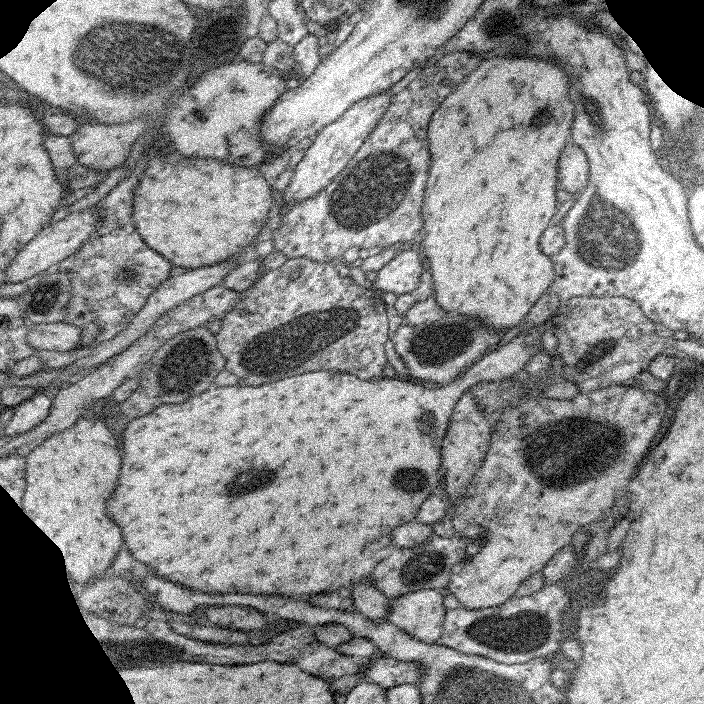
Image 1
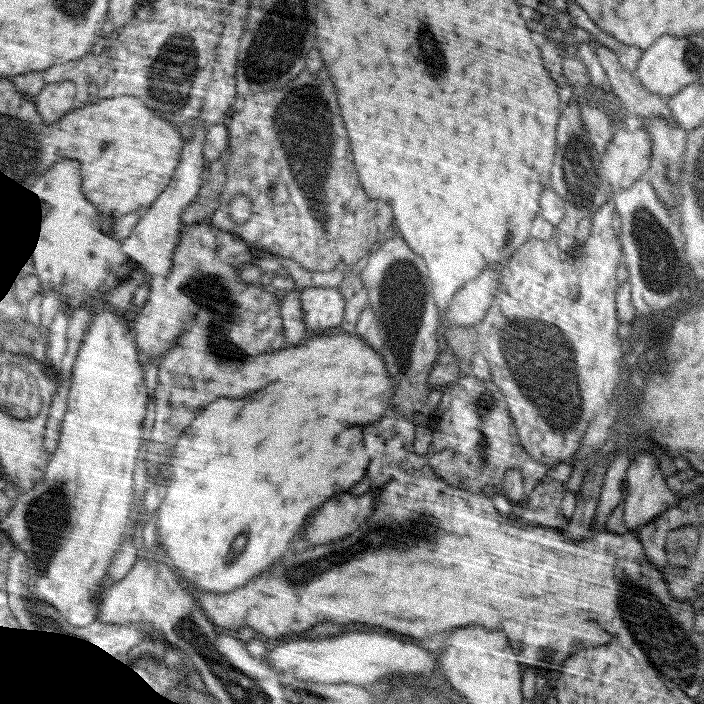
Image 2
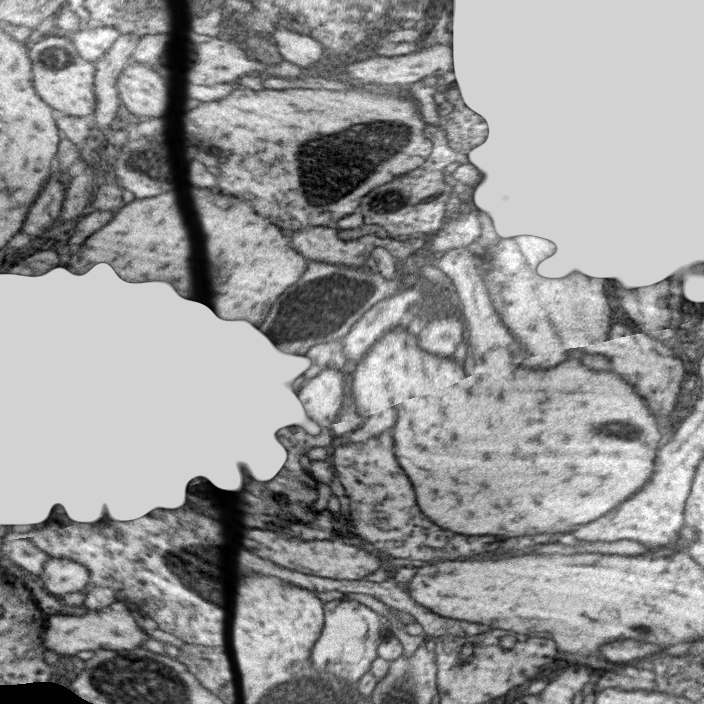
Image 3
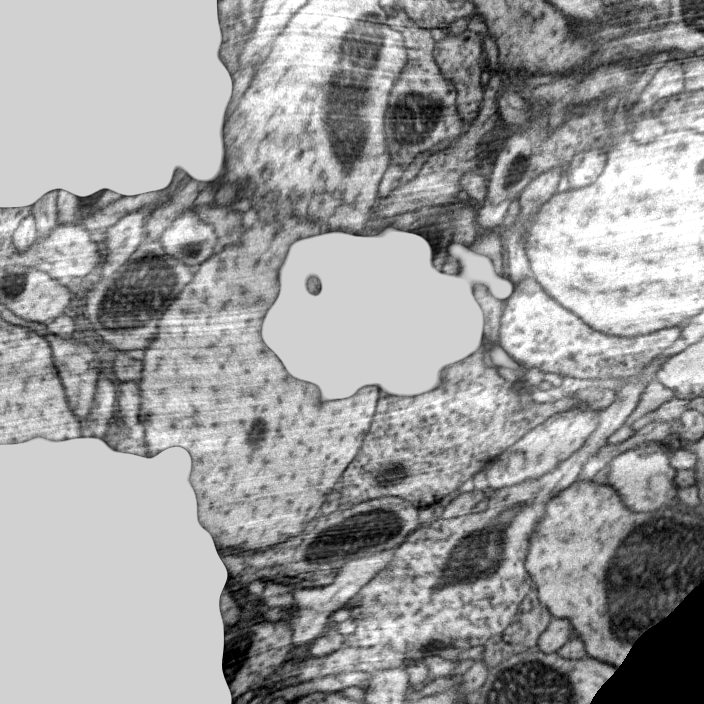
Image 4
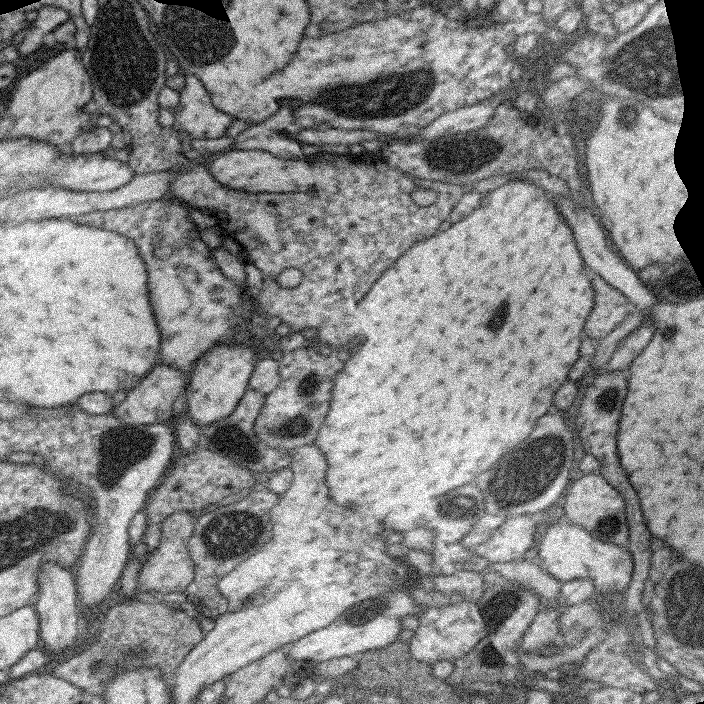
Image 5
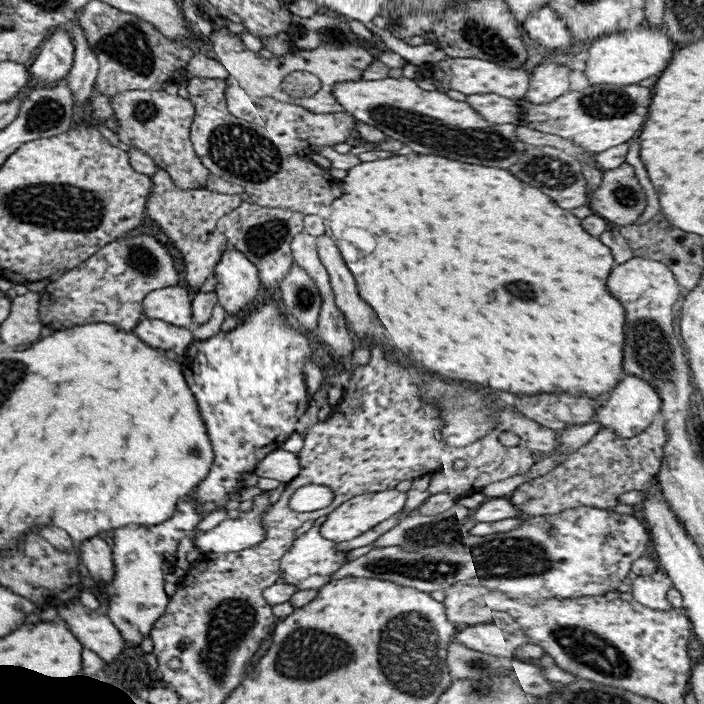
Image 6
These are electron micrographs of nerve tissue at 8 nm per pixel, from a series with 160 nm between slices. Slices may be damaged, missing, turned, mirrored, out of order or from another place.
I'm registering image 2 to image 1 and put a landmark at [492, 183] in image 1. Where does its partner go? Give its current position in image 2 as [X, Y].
[295, 444]

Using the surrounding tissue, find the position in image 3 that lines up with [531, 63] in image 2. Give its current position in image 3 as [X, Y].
[114, 240]

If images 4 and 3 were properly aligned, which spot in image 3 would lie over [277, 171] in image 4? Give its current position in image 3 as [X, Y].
[258, 161]

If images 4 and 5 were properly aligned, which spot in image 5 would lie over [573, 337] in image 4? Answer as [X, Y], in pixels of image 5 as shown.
[163, 261]

